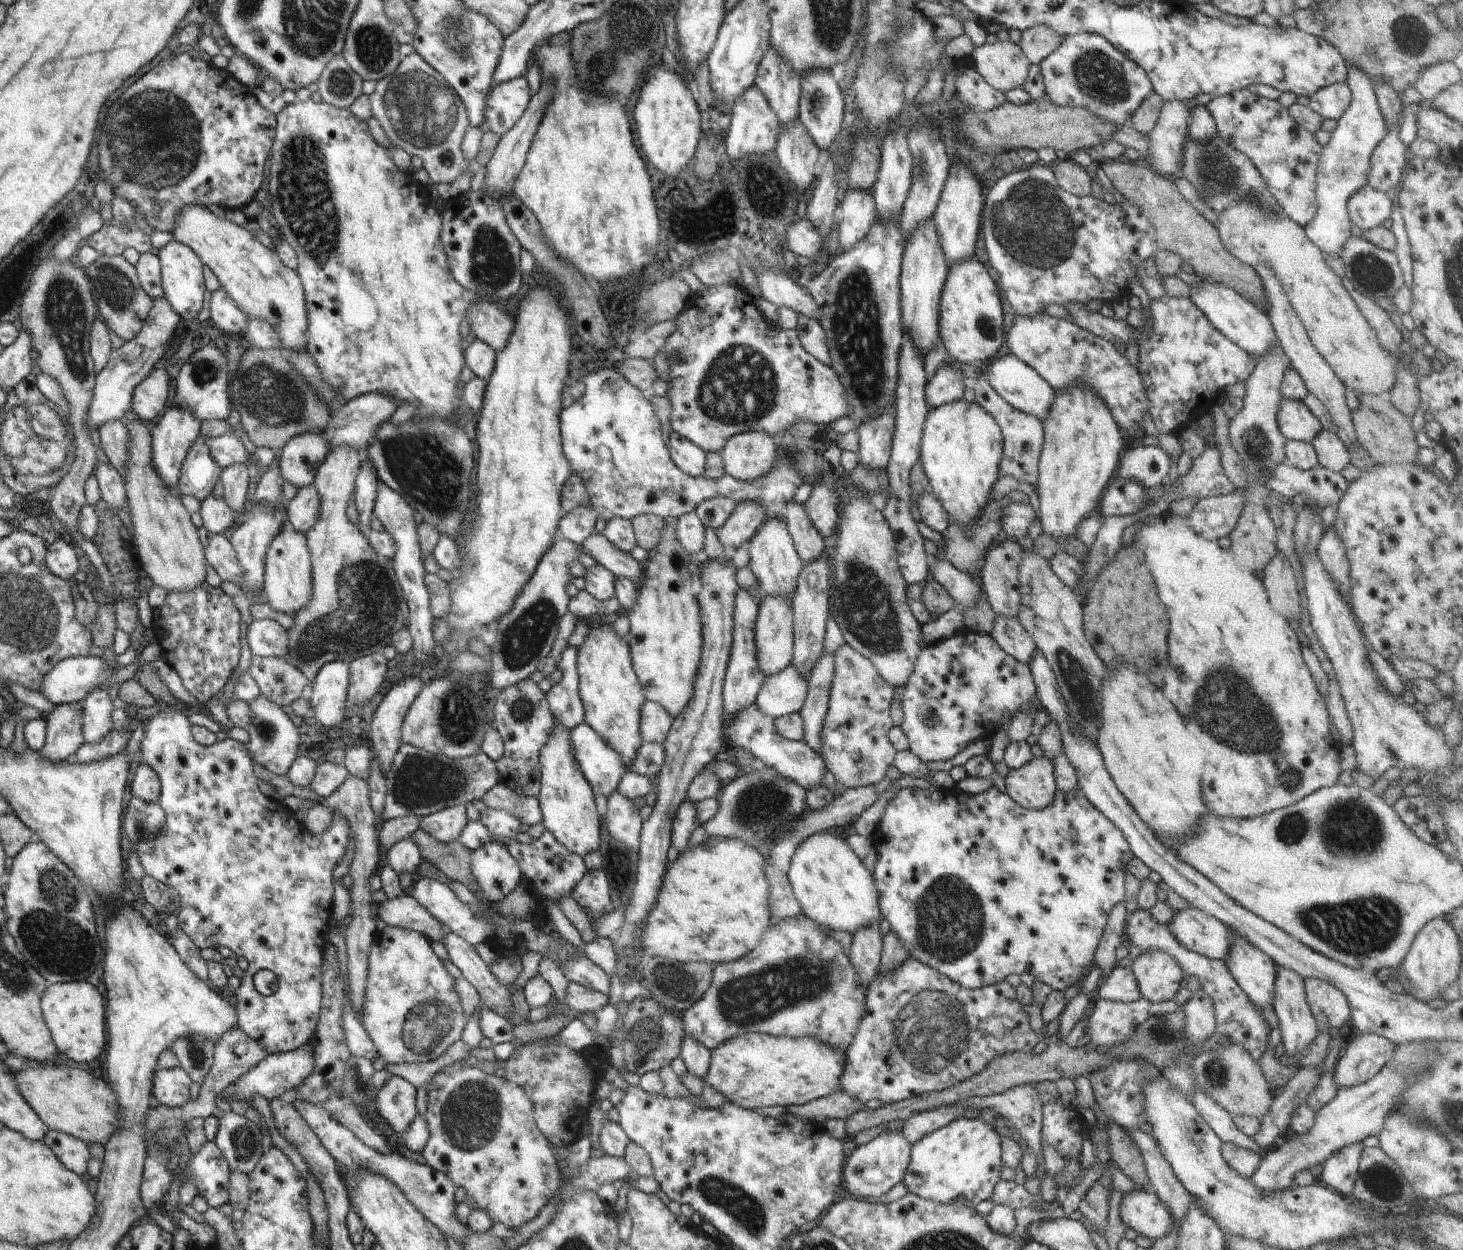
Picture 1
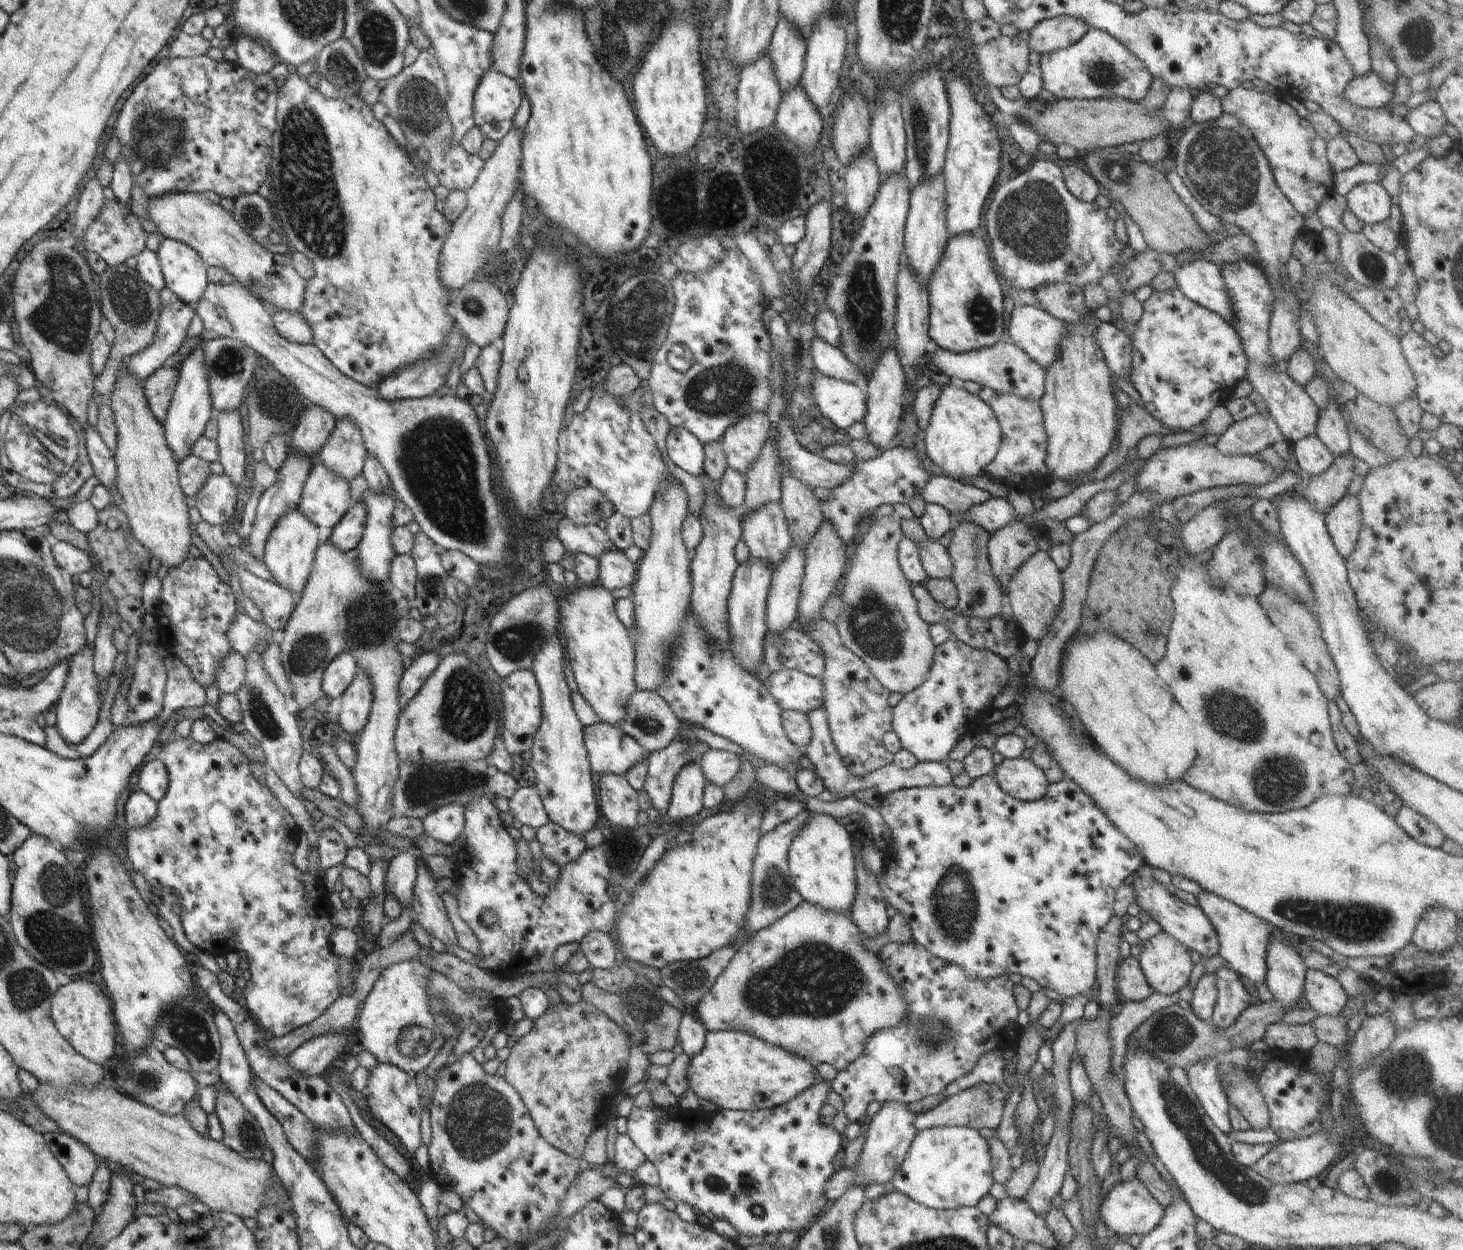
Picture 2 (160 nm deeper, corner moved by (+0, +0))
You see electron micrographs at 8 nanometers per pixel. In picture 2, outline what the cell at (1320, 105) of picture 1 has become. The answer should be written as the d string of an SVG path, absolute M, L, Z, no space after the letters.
M1372 68L1359 77L1354 77L1345 88L1345 97L1350 104L1362 108L1384 108L1392 102L1395 87L1382 80Z

